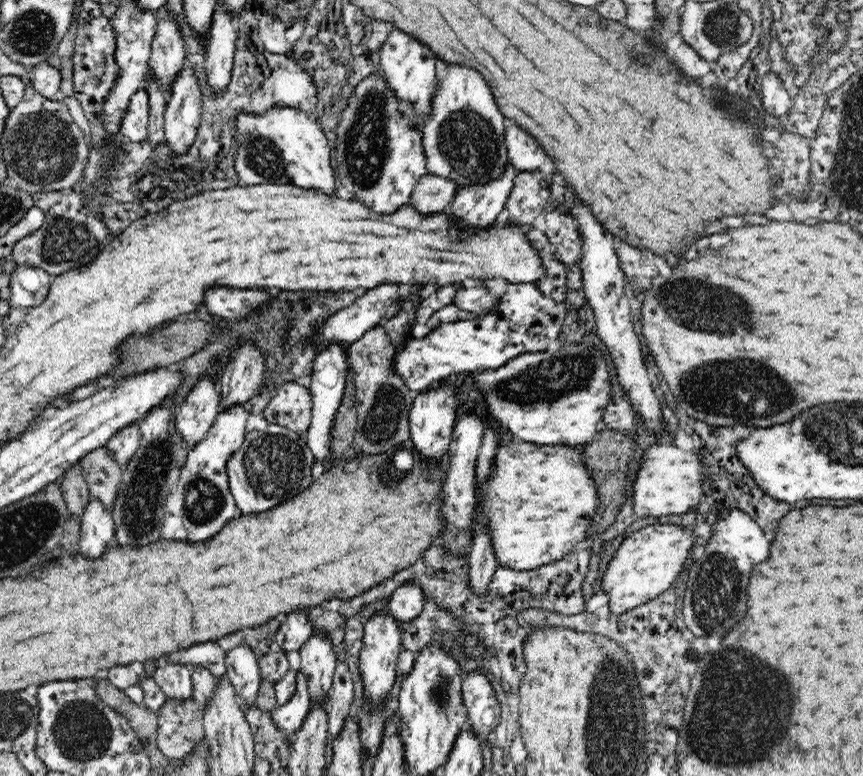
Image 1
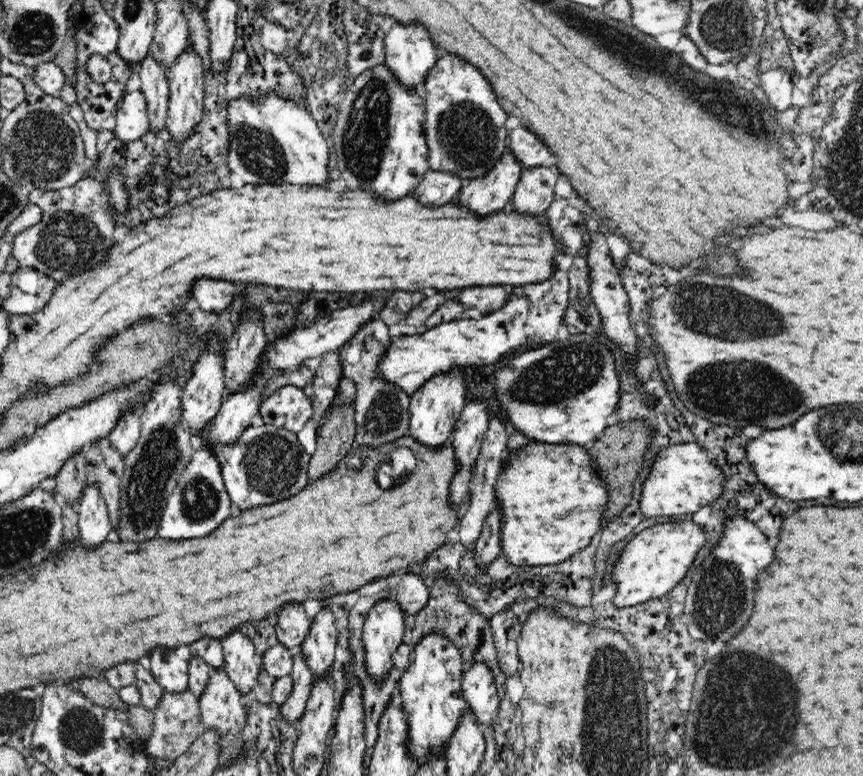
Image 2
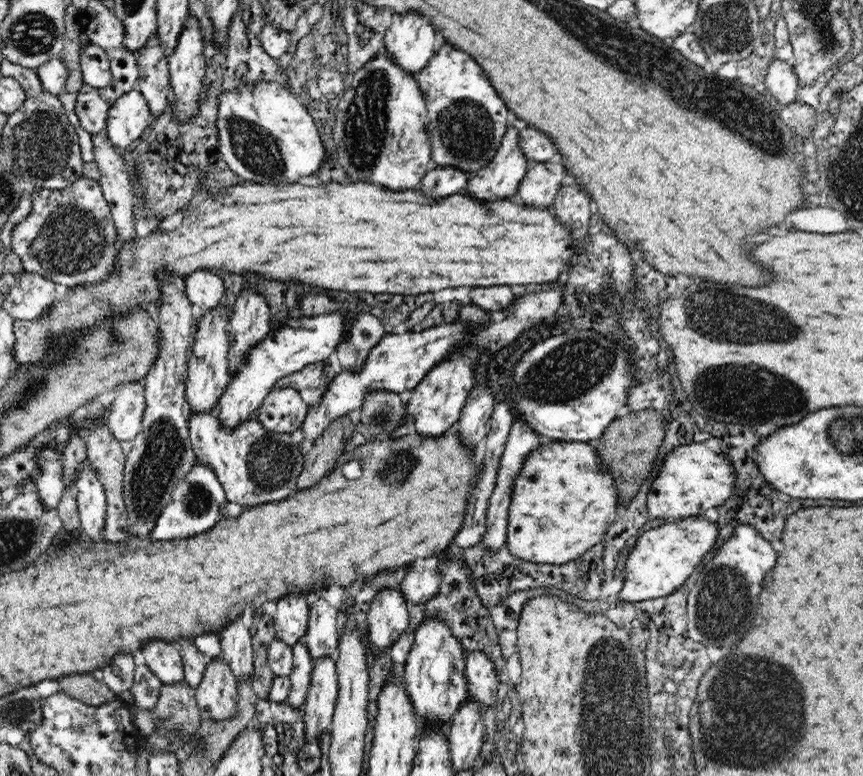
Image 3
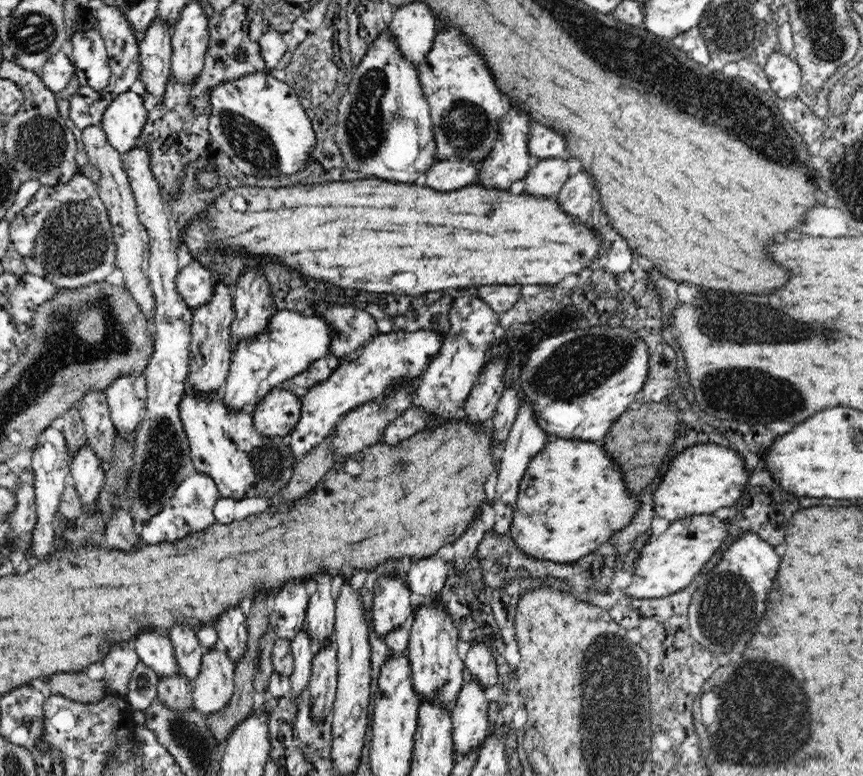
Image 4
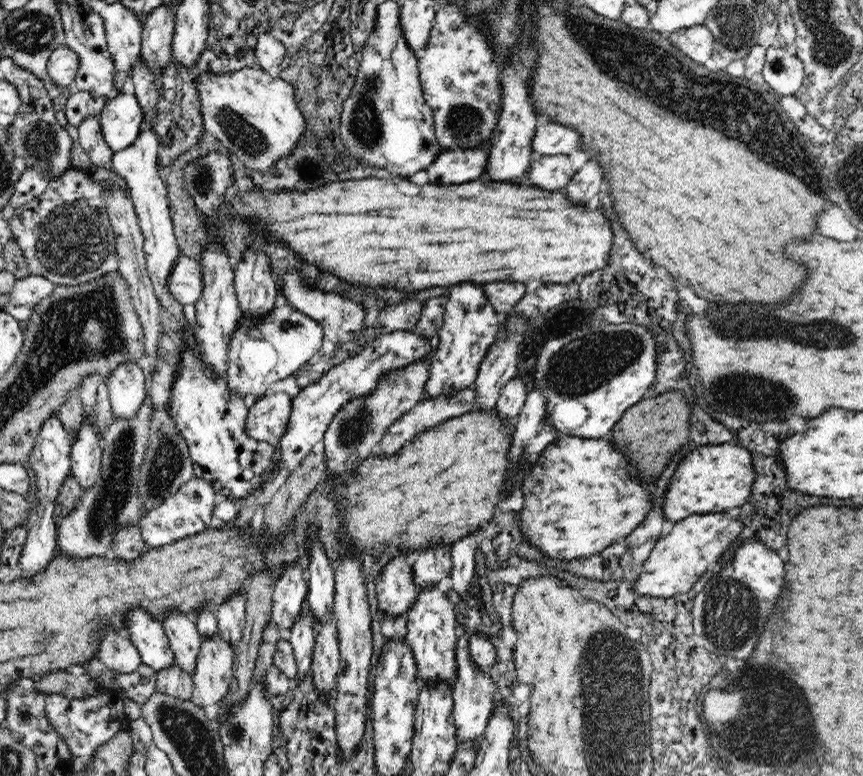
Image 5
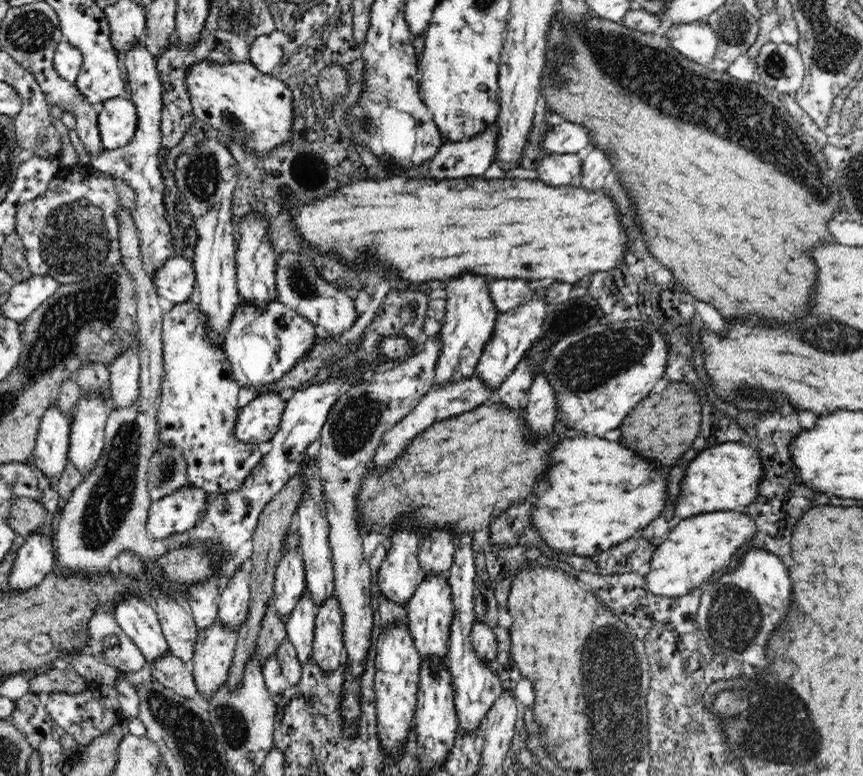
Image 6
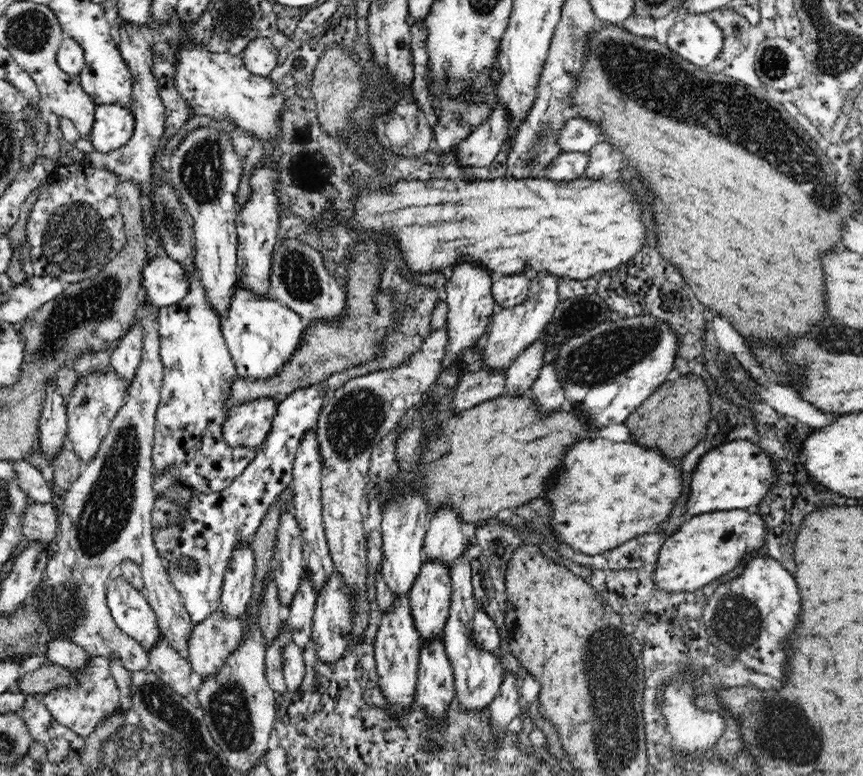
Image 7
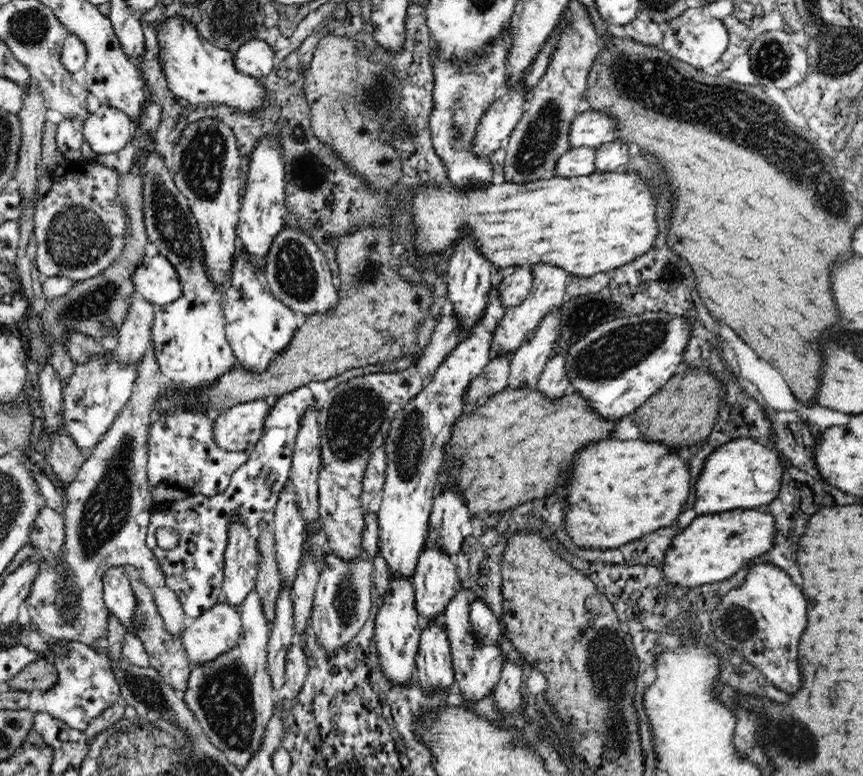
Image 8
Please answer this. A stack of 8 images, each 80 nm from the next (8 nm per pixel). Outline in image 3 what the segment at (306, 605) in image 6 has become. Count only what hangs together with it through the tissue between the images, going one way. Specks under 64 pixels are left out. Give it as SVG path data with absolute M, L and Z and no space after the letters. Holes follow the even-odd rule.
M298 641L293 646L293 669L288 676L291 680L291 690L288 698L286 698L286 703L288 703L290 707L297 709L305 702L311 683L313 666L314 662L312 662L310 653L308 653L308 647Z

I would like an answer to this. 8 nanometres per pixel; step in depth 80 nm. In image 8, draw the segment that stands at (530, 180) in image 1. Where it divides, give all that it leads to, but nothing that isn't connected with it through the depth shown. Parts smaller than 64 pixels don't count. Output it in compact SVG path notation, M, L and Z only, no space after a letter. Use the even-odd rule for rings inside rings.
M581 146L569 148L556 162L555 176L572 178L583 177L596 173L594 160L596 160L596 147Z

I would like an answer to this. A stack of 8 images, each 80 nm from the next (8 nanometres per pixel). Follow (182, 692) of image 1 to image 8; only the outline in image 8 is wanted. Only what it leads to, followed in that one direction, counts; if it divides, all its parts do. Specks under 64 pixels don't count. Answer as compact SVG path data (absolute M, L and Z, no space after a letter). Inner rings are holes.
M110 566L103 574L102 583L104 583L104 602L109 612L118 617L126 632L135 634L135 630L140 629L133 619L136 612L136 597L123 566Z

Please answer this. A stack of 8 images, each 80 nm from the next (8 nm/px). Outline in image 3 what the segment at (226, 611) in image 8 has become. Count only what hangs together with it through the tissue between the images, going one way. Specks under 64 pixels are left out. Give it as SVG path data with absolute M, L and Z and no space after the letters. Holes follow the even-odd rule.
M221 657L207 660L202 680L195 688L199 713L215 720L229 719L237 711L238 683Z

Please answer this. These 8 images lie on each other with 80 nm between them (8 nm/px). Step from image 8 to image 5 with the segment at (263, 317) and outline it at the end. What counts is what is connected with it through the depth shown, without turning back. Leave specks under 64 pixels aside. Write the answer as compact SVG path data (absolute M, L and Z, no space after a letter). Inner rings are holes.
M279 302L259 321L243 322L233 330L227 350L226 381L230 393L254 394L259 399L266 394L268 386L284 380L309 365L309 360L322 348L323 328L314 319Z

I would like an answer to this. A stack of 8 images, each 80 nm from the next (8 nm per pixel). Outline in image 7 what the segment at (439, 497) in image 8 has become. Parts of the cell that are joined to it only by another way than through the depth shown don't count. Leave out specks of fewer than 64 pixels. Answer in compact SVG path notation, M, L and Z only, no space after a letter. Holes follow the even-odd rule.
M440 508L430 520L424 542L423 560L446 563L458 558L464 552L464 535L462 535L460 514L454 508Z

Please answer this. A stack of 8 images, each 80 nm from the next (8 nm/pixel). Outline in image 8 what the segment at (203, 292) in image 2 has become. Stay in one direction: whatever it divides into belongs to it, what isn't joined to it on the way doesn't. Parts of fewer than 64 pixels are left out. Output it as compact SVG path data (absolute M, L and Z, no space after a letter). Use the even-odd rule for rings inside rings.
M145 255L131 277L136 294L156 308L174 302L182 294L177 272L164 256Z

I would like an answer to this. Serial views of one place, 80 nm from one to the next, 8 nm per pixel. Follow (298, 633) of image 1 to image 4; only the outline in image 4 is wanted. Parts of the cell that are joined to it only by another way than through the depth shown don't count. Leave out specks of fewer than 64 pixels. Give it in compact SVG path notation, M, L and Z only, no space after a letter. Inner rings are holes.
M290 580L278 590L275 597L274 610L269 615L270 629L272 629L276 637L292 640L300 629L304 629L305 614L310 596L308 596L305 585L301 580Z

